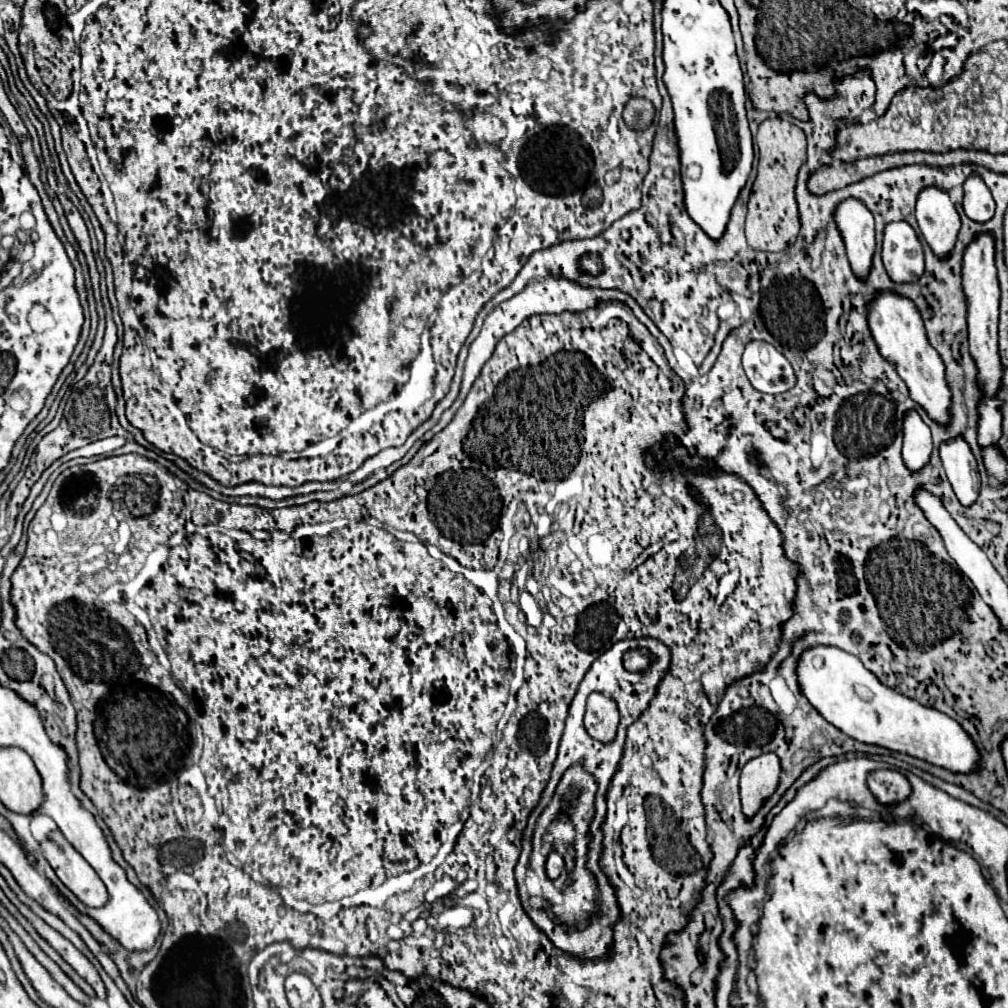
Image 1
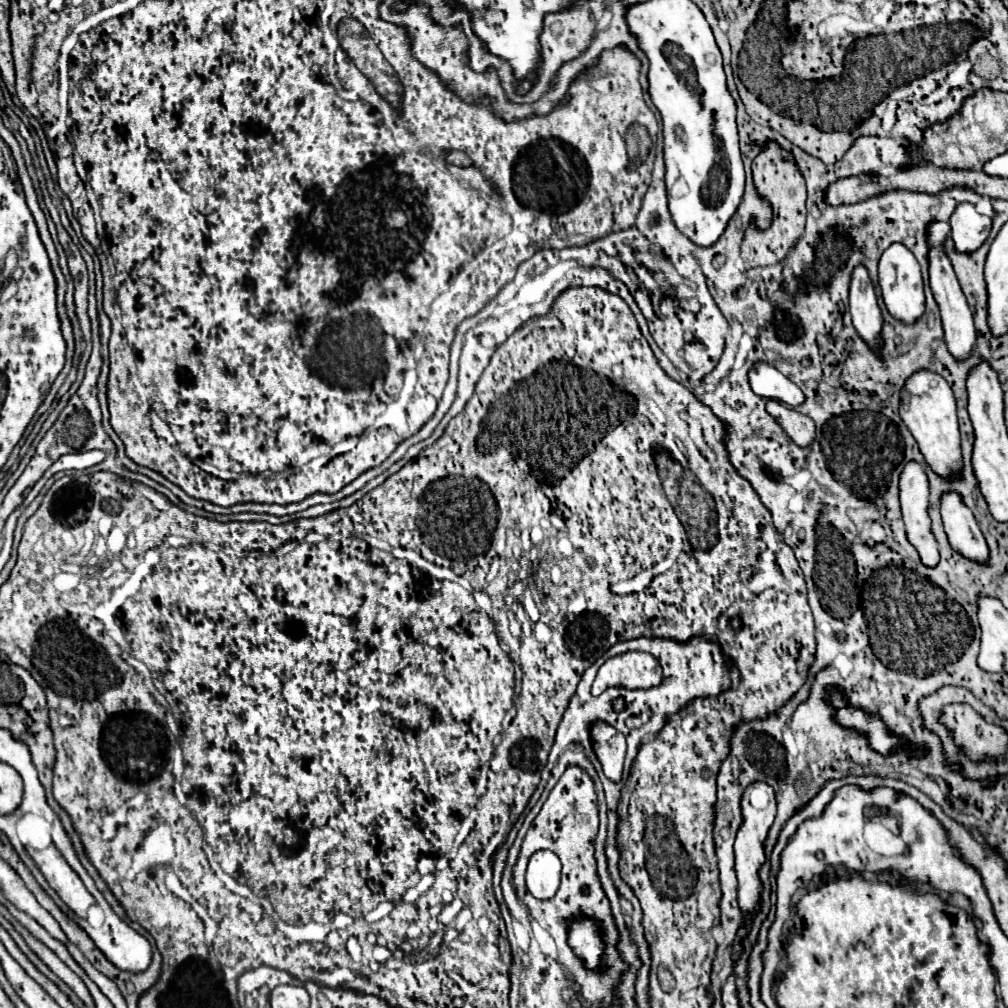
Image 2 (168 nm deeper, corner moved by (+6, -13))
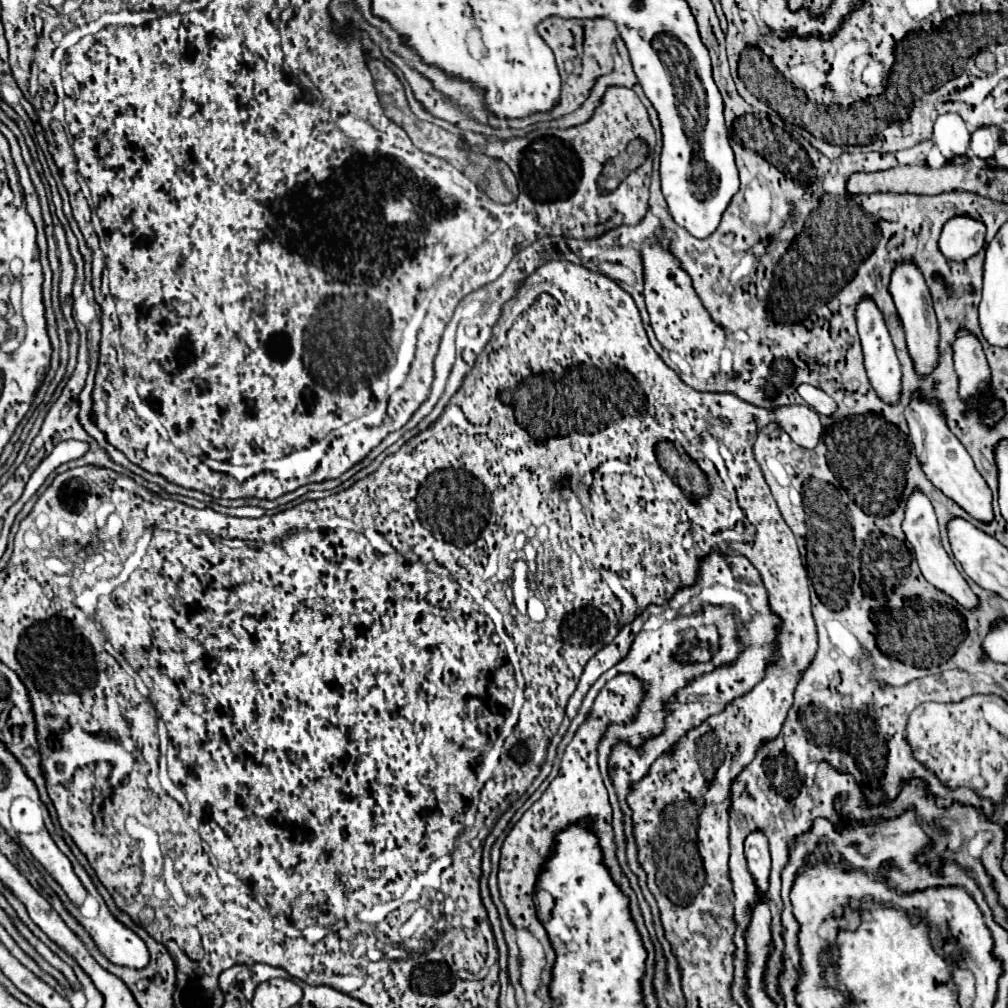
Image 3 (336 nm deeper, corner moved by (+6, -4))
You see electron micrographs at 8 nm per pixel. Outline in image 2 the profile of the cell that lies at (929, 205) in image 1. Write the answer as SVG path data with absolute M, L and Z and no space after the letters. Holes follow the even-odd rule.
M934 222L928 226L928 244L930 244L930 288L934 294L934 300L940 306L940 314L942 314L942 326L944 326L944 340L948 346L948 352L956 358L956 360L968 360L972 354L972 348L976 344L976 330L974 330L974 320L972 320L972 312L968 308L968 302L960 290L960 284L956 280L956 274L952 270L950 260L944 256L942 252L942 242L946 240L950 232L950 224L948 222Z

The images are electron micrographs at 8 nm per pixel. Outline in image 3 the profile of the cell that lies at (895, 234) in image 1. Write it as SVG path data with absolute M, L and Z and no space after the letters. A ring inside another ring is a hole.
M912 261L898 263L892 269L888 291L894 299L898 315L902 319L902 325L906 331L908 353L914 359L916 371L930 373L938 365L938 323L936 323L934 309L932 309L932 297L930 297L928 285L924 281L924 275L920 275L920 269L916 267L916 263L912 263Z

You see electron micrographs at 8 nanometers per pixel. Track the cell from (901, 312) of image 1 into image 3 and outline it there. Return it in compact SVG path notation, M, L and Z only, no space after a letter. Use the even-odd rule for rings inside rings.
M920 391L912 393L912 399L904 411L904 417L910 427L910 437L914 443L914 451L918 455L918 461L922 465L922 471L926 477L950 499L954 499L962 509L966 509L974 519L978 521L992 521L992 493L982 479L982 475L976 471L972 457L968 455L966 447L952 435L952 431L946 425L944 409L938 399L926 399Z

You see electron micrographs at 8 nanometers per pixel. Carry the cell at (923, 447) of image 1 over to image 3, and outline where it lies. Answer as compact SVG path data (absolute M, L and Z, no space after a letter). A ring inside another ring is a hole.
M916 489L908 503L906 503L906 515L904 515L904 521L902 521L902 531L906 535L906 539L910 541L912 549L914 549L914 555L916 555L916 561L920 565L920 571L922 575L926 577L928 583L932 583L934 587L942 589L944 593L948 593L950 597L954 597L960 605L968 607L968 609L974 609L978 605L978 599L976 595L972 593L972 589L968 587L968 583L964 581L964 577L960 575L960 571L956 569L956 565L950 561L950 557L946 555L944 547L942 547L942 541L940 541L940 531L938 531L938 523L936 523L936 515L934 515L934 507L930 503L930 499L920 491Z

